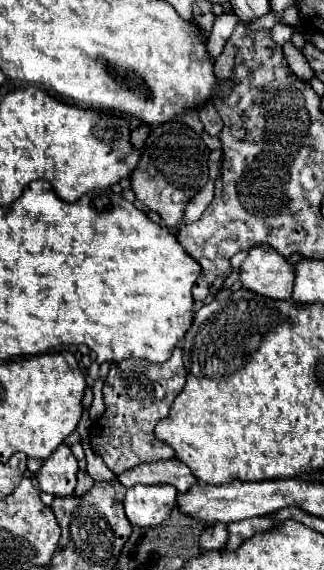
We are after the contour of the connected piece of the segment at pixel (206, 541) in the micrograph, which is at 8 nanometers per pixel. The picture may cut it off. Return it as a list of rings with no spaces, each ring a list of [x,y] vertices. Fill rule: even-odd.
[[[208,527],[200,537],[200,547],[202,549],[224,549],[226,539],[228,539],[226,527]]]

